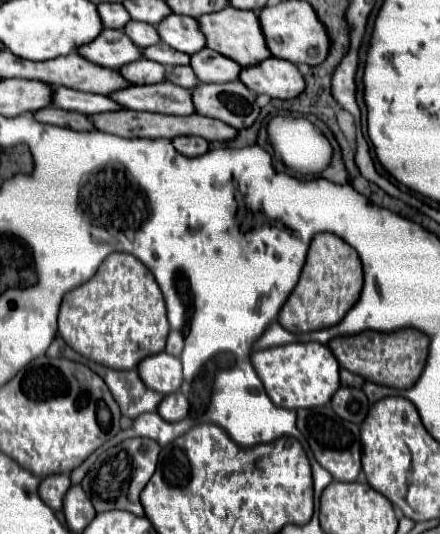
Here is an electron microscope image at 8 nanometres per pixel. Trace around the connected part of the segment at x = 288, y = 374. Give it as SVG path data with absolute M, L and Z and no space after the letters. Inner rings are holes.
M293 342L251 354L251 364L261 378L267 396L279 408L299 410L323 406L339 388L339 364L331 350L319 342Z

